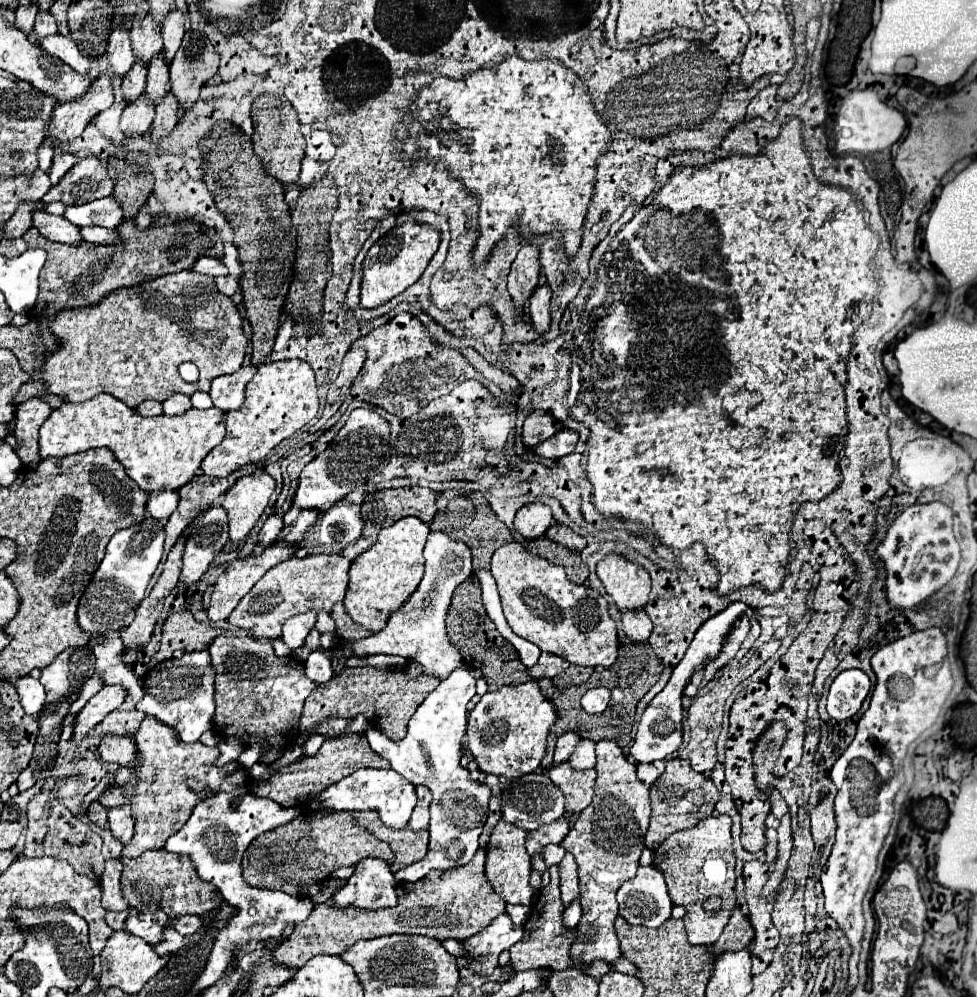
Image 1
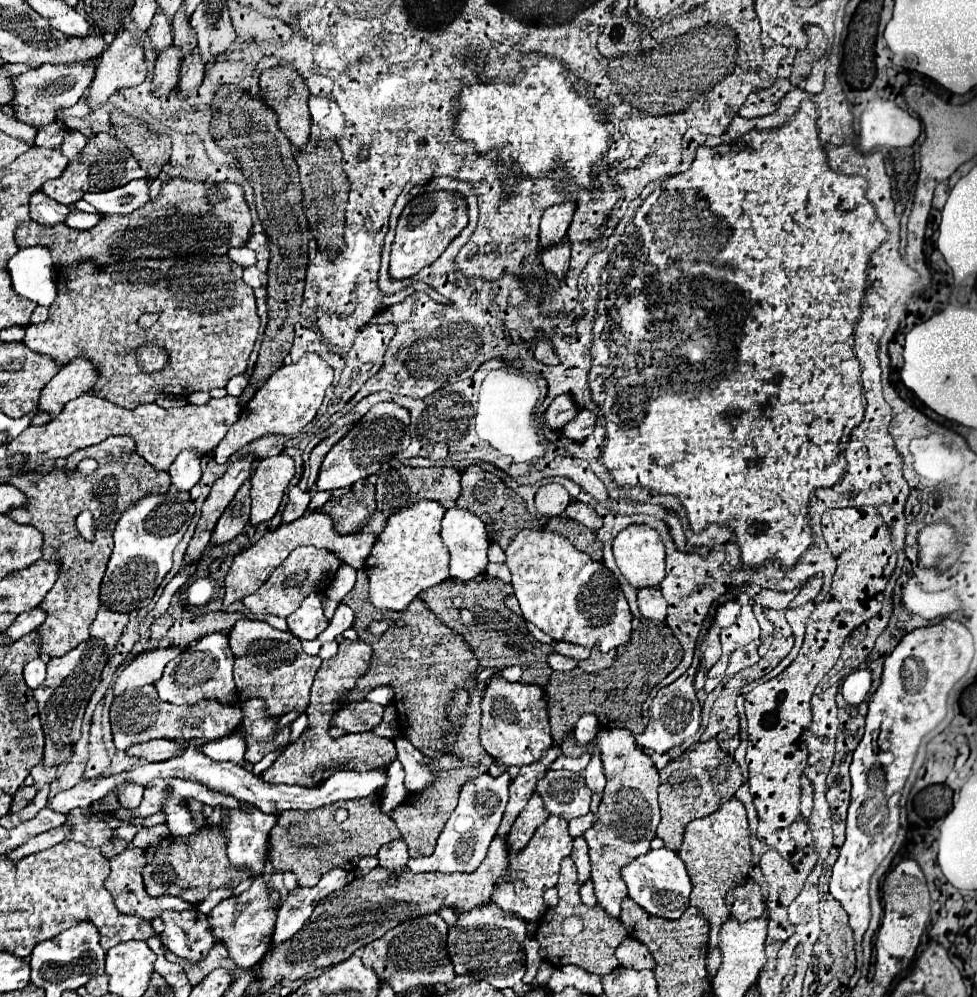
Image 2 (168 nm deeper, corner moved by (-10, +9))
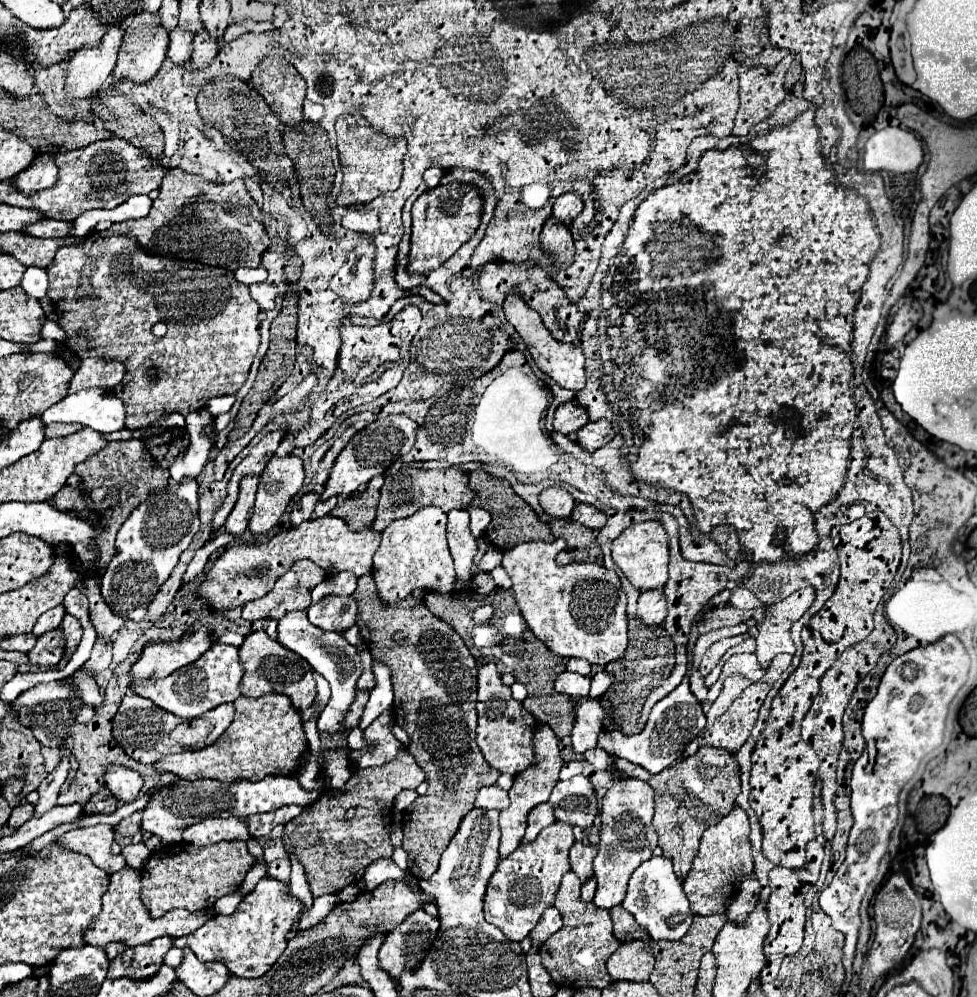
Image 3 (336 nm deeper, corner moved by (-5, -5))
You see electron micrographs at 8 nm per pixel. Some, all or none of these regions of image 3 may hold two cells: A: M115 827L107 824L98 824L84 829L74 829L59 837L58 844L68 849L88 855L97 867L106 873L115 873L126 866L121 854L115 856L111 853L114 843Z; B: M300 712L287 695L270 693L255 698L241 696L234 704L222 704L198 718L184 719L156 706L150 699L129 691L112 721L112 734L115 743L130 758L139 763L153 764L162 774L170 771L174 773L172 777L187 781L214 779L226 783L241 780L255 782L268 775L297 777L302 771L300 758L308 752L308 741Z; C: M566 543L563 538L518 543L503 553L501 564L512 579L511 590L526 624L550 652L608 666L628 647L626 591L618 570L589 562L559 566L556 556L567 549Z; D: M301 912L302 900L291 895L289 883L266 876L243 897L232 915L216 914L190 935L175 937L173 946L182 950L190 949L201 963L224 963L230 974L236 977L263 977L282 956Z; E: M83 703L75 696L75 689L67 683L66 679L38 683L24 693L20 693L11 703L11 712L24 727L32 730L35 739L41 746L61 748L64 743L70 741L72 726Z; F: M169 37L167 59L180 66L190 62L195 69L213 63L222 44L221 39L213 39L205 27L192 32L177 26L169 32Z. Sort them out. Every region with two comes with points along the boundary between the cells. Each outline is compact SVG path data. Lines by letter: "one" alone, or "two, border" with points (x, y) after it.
A: one
B: two, border (233, 704), (235, 712), (232, 720), (208, 746), (165, 754), (152, 763)
C: one
D: one
E: one
F: two, border (195, 32), (192, 47), (190, 62)

